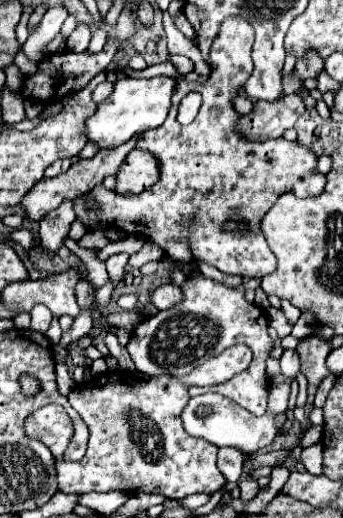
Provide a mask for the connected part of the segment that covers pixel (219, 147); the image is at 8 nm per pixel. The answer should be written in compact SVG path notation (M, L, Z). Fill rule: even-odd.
M229 17L221 23L209 52L213 63L209 81L203 85L177 77L177 89L173 93L173 105L167 121L157 129L145 131L137 139L137 147L153 153L161 165L159 181L145 189L145 193L133 197L121 197L102 184L97 185L89 191L89 197L99 203L99 211L89 211L85 207L85 199L77 197L75 213L87 229L95 231L115 225L127 235L143 235L151 239L175 261L205 261L227 275L261 279L277 269L277 259L269 251L269 245L259 229L261 219L281 193L291 191L297 197L311 197L323 192L327 179L315 169L317 157L301 143L287 139L255 143L233 131L239 113L231 107L231 99L253 71L253 37L253 27L241 17ZM189 91L199 91L203 95L203 105L195 121L183 127L175 121L175 117L179 101ZM229 219L247 221L249 231L221 231L219 227Z

